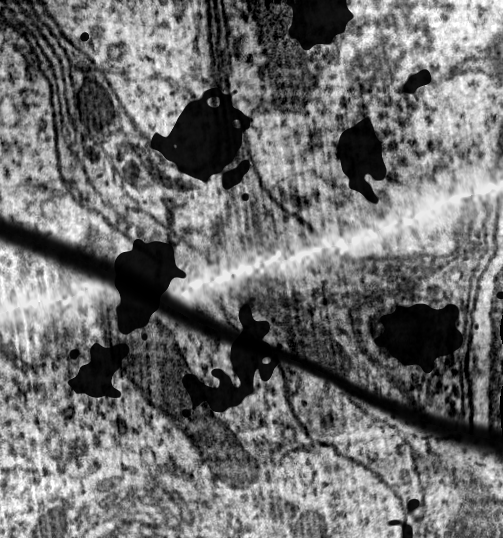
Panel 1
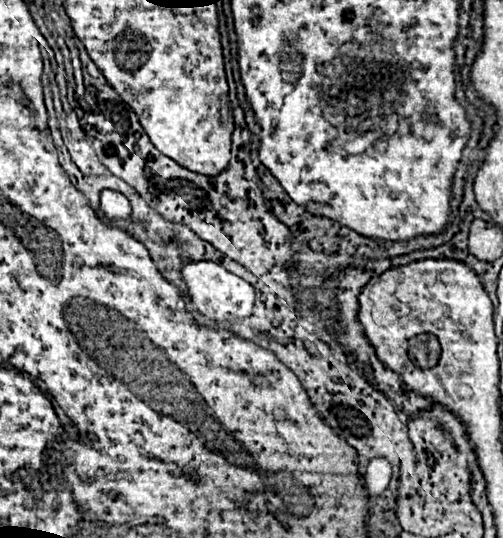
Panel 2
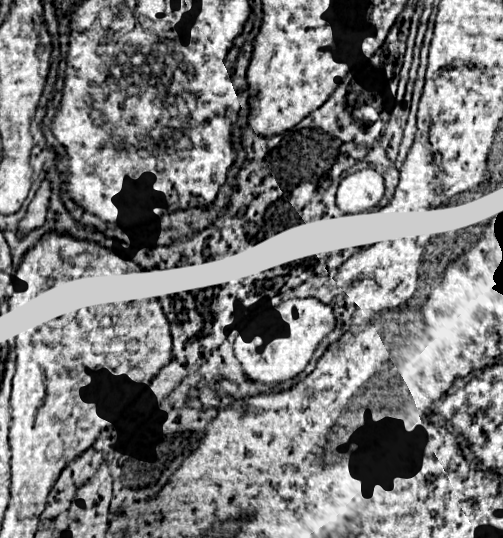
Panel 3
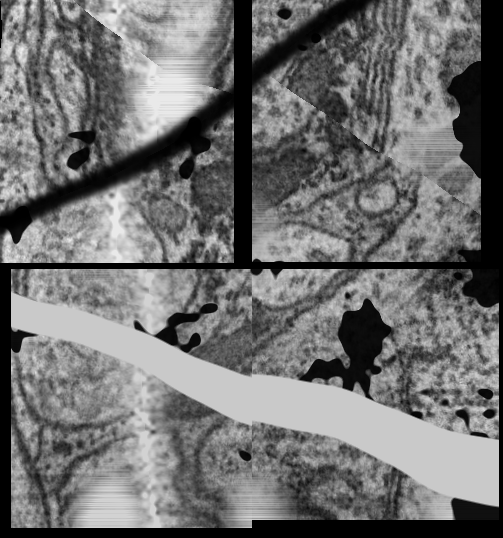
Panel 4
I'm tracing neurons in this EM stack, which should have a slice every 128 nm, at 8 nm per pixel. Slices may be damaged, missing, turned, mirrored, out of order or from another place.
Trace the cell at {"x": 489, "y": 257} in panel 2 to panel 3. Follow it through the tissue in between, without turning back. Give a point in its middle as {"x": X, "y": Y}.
{"x": 38, "y": 209}

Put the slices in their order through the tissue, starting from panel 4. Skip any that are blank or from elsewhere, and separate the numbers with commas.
4, 3, 2, 1

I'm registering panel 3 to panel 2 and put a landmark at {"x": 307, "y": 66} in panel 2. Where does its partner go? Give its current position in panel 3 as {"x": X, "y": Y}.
{"x": 201, "y": 59}

